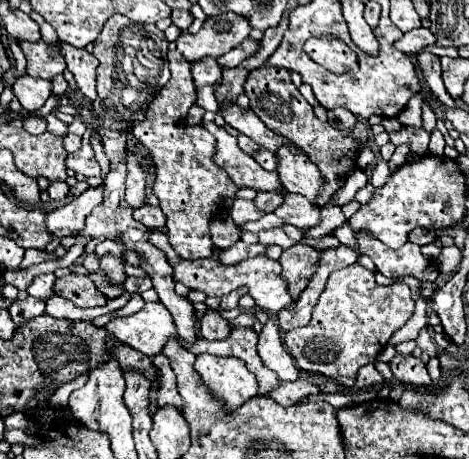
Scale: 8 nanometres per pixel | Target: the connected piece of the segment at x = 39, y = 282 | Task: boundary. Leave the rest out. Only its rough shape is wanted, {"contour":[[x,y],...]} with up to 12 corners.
{"contour":[[55,274],[35,276],[29,296],[49,300]]}

